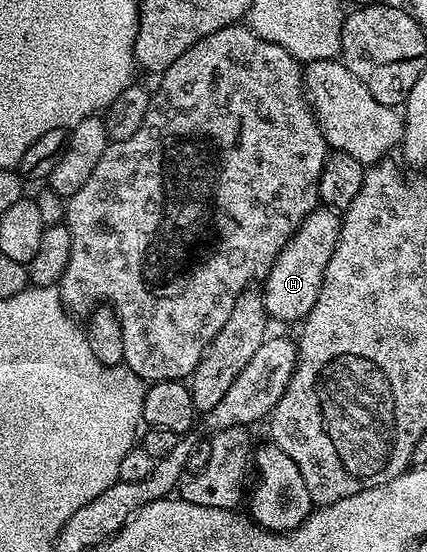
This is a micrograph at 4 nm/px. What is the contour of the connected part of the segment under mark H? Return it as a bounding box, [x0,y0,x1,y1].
[262,206,341,322]

